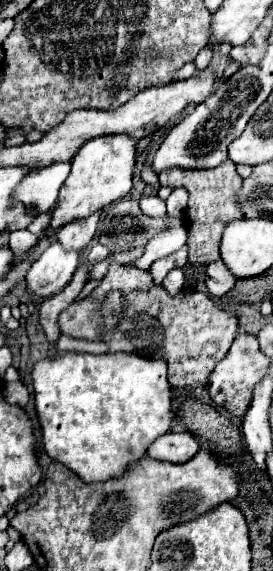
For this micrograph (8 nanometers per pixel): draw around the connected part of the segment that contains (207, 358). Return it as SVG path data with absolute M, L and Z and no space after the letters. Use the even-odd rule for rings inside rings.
M108 256L108 260L108 272L92 290L92 294L72 302L60 312L60 332L76 340L106 342L110 352L122 350L144 358L164 360L168 364L168 382L172 388L184 388L198 382L206 384L216 362L228 352L236 336L236 314L220 310L208 294L198 290L182 290L176 296L170 296L166 288L154 284L148 270L118 264L112 260L112 256ZM110 290L122 292L122 310L118 312L118 324L114 328L104 328L100 306Z

